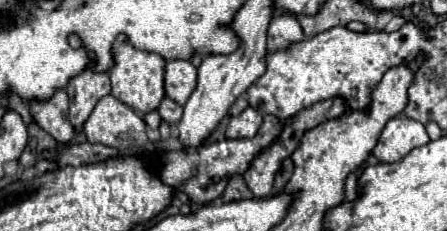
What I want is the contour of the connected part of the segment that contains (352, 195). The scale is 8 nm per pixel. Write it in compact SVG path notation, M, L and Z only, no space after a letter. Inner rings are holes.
M351 173L345 182L345 199L354 201L358 198L358 180L355 173Z

